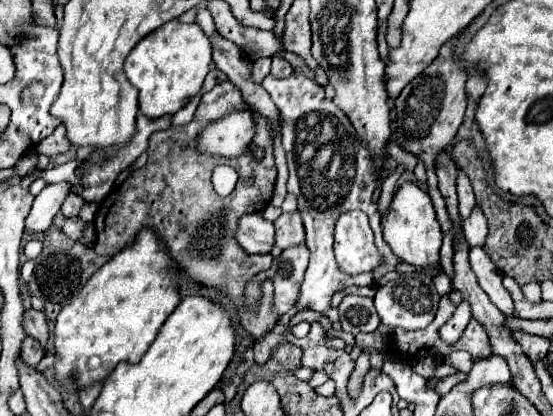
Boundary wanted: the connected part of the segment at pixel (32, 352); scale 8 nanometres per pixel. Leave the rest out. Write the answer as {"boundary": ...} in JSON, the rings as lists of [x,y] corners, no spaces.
{"boundary":[[[28,336],[28,338],[24,340],[20,358],[22,358],[30,368],[36,368],[38,362],[42,360],[42,356],[44,356],[44,350],[40,350],[40,346],[36,346],[36,340],[32,340],[32,338]]]}

